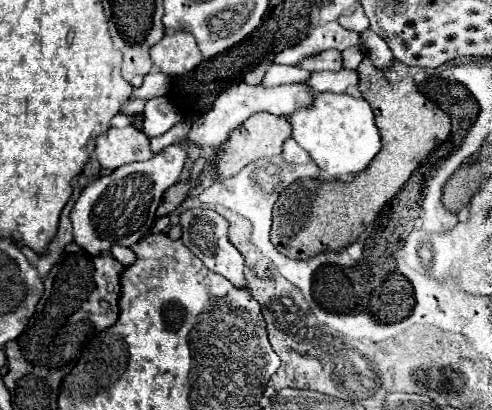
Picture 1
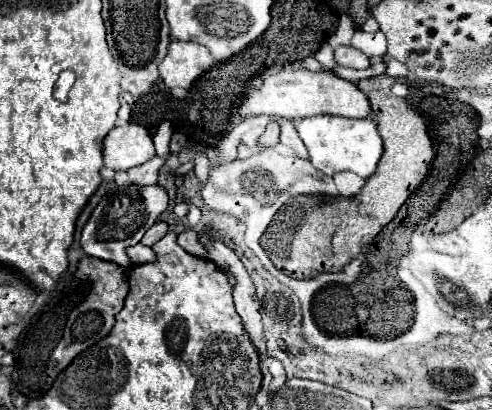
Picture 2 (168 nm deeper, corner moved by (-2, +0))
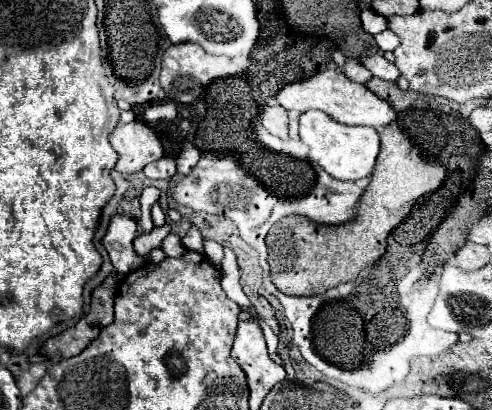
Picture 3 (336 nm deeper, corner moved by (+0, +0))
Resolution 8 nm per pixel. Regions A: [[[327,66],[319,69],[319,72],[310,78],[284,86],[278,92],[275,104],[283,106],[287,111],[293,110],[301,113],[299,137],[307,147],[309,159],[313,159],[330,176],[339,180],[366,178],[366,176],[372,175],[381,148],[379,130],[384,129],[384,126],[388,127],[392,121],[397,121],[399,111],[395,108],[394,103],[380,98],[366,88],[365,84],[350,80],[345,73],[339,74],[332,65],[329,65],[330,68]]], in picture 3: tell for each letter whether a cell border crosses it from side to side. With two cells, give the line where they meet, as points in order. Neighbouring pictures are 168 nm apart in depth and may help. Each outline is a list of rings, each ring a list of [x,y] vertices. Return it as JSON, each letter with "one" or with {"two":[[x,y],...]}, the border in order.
{"A":{"two":[[301,113],[315,108],[324,111],[341,123],[347,125],[370,125],[378,130]]}}

